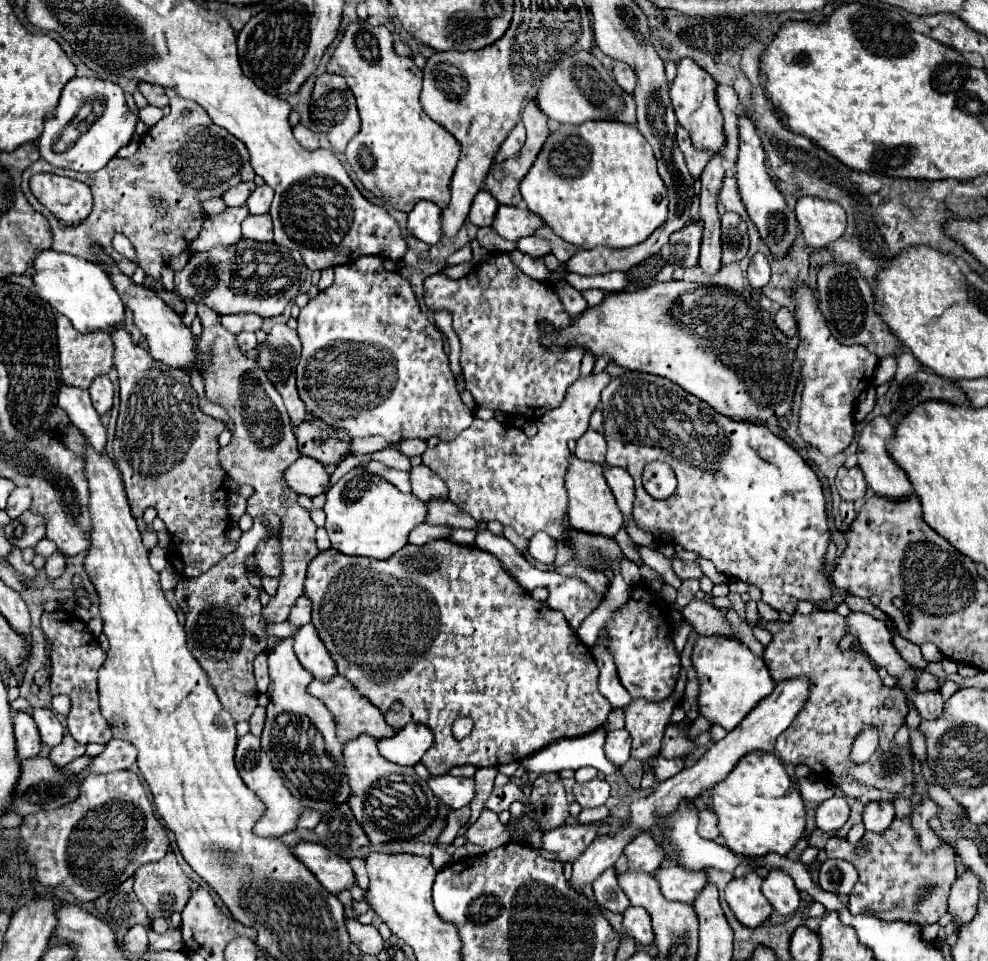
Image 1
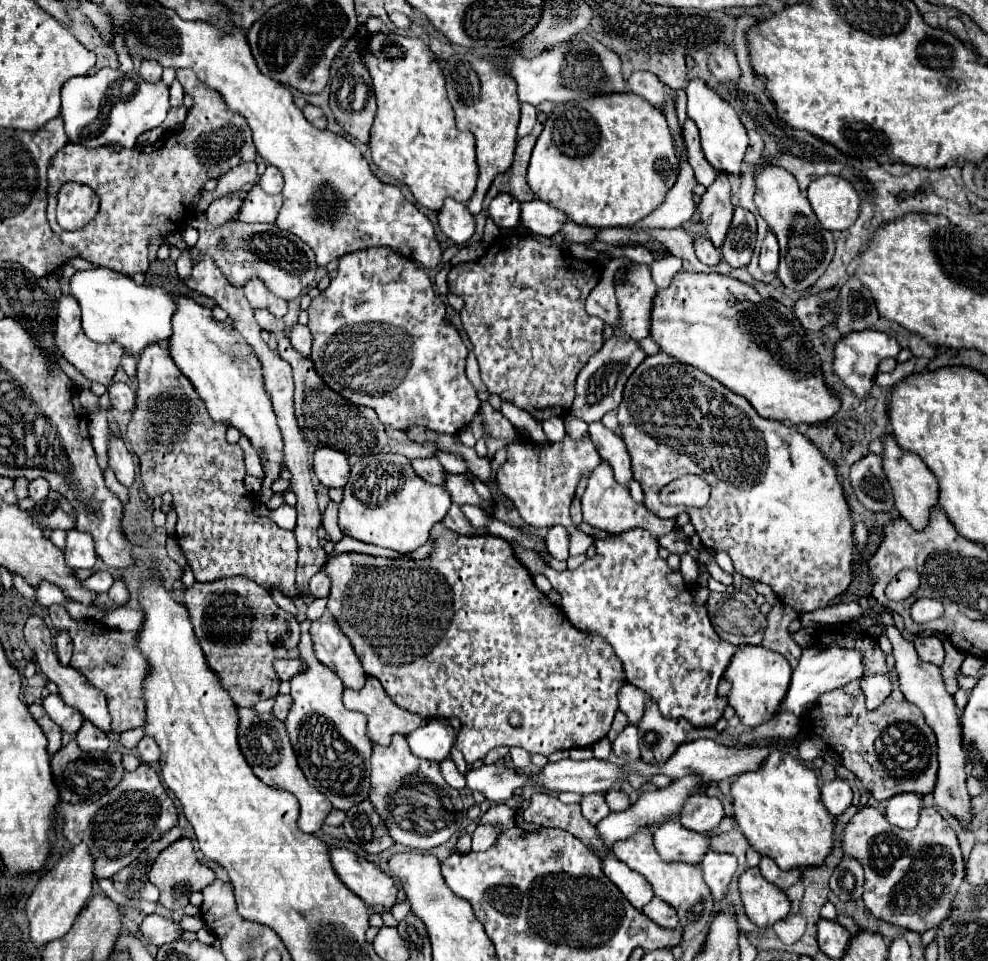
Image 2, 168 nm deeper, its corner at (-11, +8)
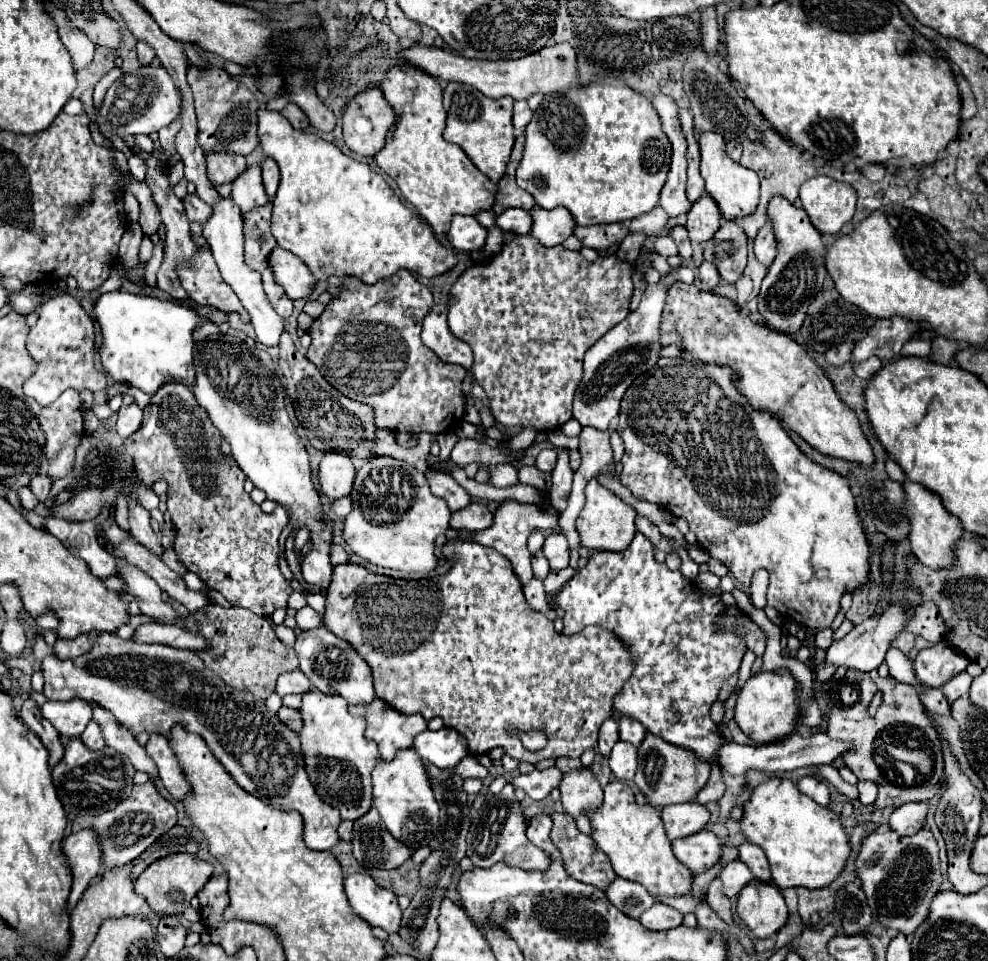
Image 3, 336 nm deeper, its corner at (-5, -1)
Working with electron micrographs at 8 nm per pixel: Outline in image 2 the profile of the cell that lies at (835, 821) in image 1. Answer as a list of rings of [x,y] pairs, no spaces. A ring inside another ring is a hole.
[[[833,780],[833,782],[827,782],[823,784],[821,788],[821,800],[823,800],[823,806],[827,808],[827,812],[831,816],[839,816],[843,814],[849,806],[851,806],[851,786],[845,782],[845,780]]]

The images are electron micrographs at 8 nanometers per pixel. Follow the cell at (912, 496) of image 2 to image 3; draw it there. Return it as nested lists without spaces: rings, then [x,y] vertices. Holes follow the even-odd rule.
[[[905,481],[905,499],[907,499],[907,515],[911,519],[911,547],[915,557],[931,567],[931,569],[949,569],[951,563],[955,561],[955,545],[963,537],[963,525],[959,523],[957,517],[945,511],[943,503],[939,501],[939,495],[923,489],[919,483]]]

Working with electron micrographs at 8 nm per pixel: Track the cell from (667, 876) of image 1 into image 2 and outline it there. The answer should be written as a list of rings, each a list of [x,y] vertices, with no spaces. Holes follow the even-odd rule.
[[[709,850],[703,856],[703,862],[697,864],[703,872],[703,880],[709,886],[709,890],[713,892],[715,900],[723,900],[727,894],[727,886],[731,876],[737,870],[737,860],[731,854],[719,854]]]

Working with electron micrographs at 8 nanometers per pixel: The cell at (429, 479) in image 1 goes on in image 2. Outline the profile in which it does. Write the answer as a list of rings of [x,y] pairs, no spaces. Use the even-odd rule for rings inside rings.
[[[445,472],[445,484],[443,486],[451,494],[455,504],[475,504],[475,506],[483,506],[485,510],[489,510],[489,506],[485,506],[481,502],[481,498],[477,496],[477,492],[473,488],[473,482],[467,476]]]

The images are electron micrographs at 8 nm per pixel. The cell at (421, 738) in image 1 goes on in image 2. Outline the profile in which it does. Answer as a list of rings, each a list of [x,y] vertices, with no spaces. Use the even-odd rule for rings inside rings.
[[[431,718],[427,720],[425,726],[417,728],[405,738],[415,756],[439,762],[449,756],[455,740],[455,732],[445,718]]]

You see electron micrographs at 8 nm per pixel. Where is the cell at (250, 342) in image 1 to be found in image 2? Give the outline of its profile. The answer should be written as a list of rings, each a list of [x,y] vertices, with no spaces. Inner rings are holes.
[[[255,310],[254,314],[255,320],[257,320],[257,324],[259,324],[261,330],[267,330],[267,332],[273,332],[273,334],[283,332],[283,330],[281,330],[281,326],[285,326],[283,320],[277,320],[275,316],[271,316],[271,314],[265,312],[265,310]]]

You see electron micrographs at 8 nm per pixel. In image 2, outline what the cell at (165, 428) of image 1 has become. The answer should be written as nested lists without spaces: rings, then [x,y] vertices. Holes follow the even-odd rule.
[[[149,344],[137,358],[137,406],[127,426],[127,440],[141,462],[141,480],[149,498],[165,492],[173,494],[177,512],[177,542],[195,574],[197,582],[219,580],[219,576],[251,576],[259,586],[279,586],[283,594],[297,596],[297,540],[293,530],[283,530],[271,518],[259,518],[251,512],[253,498],[243,486],[245,464],[239,444],[227,442],[229,424],[211,420],[203,400],[193,384],[179,372],[163,344]]]

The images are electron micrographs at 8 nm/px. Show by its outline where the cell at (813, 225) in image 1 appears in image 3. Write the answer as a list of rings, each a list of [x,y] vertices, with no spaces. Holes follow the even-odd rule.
[[[813,177],[801,185],[799,199],[819,233],[837,235],[853,219],[857,193],[851,185],[831,177]]]

